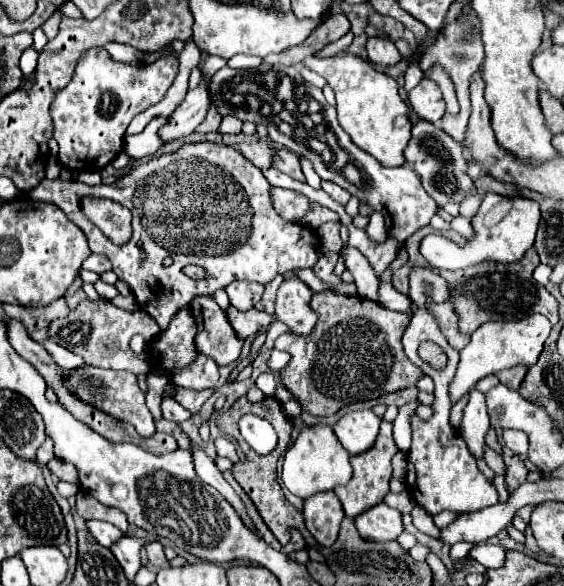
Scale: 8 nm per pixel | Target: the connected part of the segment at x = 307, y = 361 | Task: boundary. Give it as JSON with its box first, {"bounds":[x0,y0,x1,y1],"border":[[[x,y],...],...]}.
{"bounds":[274,293,424,415],"border":[[[316,293],[310,305],[320,317],[314,333],[310,337],[286,333],[274,343],[280,351],[292,355],[280,371],[280,381],[310,415],[334,415],[344,405],[378,399],[386,393],[412,387],[424,377],[422,369],[406,357],[400,343],[412,319],[410,313],[390,311],[364,297],[336,293]]]}

